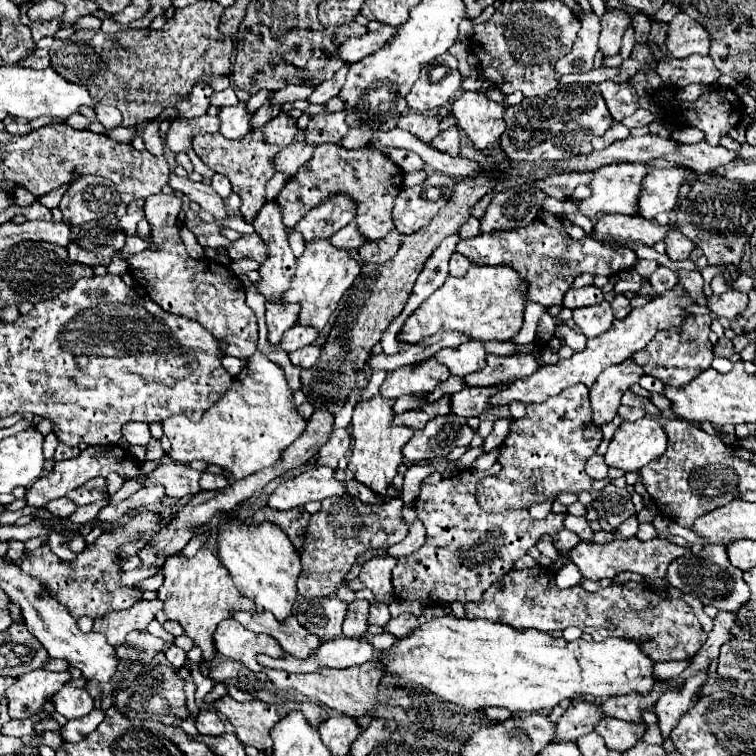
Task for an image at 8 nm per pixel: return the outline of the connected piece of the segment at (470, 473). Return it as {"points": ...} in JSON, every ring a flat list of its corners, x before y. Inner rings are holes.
{"points":[[494,464,486,472,478,472,474,468,468,468,468,470,460,470,452,478,444,478,436,486,430,486,430,484,422,486,422,490,414,502,414,508,418,512,418,518,424,522,426,542,410,556,404,556,398,560,398,564,392,572,392,586,394,586,396,598,418,600,422,606,448,606,452,602,460,602,460,604,478,602,480,596,494,582,502,580,502,576,506,576,512,570,514,562,518,558,522,558,538,542,538,538,542,534,552,536,564,528,564,518,568,514,550,512,544,520,536,520,530,516,530,512,526,508,508,510,502,514,488,514,486,510,482,510,482,506,478,504,478,498,476,498,476,484,480,480,484,480,486,476,498,474,500,468,502,468,500,464]]}

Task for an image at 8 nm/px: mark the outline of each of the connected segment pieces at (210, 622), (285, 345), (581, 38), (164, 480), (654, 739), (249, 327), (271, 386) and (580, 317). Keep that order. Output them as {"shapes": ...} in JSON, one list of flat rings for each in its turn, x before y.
{"shapes":[[[200,548,198,554,192,558,184,558,180,554,168,556,162,572,164,584,158,588,158,596,164,602,164,614,170,620,178,622,184,628,184,634,194,640,194,646,202,650,202,664,210,664,216,656,216,646,212,638,214,628,222,620,232,618,232,612,256,612,252,600,238,592,218,556,214,556,214,552,206,548]],[[294,324,290,330,284,332,282,340,280,340,280,348,286,352,294,352,302,346,312,344,318,338,318,330,314,326,302,326,302,324]],[[596,12,582,14,582,28,574,42,570,54,566,54,556,64,558,74,572,74,572,72,590,72,592,60,598,50,598,36,600,36,600,16]],[[162,464,154,472,148,474,148,480,144,482,144,486,162,484,168,496,182,498,182,496,200,492,198,480,200,480,200,472,184,464]],[[652,724,652,726,648,726,646,728,646,732,644,732,644,736,642,736,642,740,646,742,646,744,662,744,662,736,660,736,660,728,658,728,658,724]],[[154,194,146,198,144,204,144,212,146,212,146,220,152,226,152,234,150,240,156,244,156,250,144,250,140,254,134,254,128,258,128,266,130,266,130,274,134,276,134,280,146,290,148,298,154,300,158,306,162,306,166,312,178,314,178,316,186,316,190,320,200,322,208,332,212,332,218,340,226,342,228,346,224,348,224,354,248,360,248,356,252,356,256,352,256,342,258,342,258,324,256,324,256,316,252,312,252,308,246,304,246,294,242,288,242,282,238,280,238,276,226,268,222,268,220,264,212,262,212,260,200,260,200,258,192,258,186,254,184,244,180,240,178,234,177,218,182,200,174,194]],[[256,352,246,362,246,370,234,378,228,394,204,413,202,422,194,423,184,415,172,415,162,426,172,442,168,452,170,458,180,462,204,460,206,464,228,470,240,480,258,470,276,466,284,450,304,434,308,420,298,414,292,388,282,368]],[[604,300,594,306,576,308,572,318,574,318,574,322,578,324,578,328,582,330,582,334,586,338,596,338,596,336,604,334,612,326,614,312,612,312,610,304]]]}

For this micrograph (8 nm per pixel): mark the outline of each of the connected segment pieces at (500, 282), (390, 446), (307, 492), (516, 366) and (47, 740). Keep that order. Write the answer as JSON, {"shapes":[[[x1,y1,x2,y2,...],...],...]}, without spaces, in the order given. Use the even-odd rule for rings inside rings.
{"shapes":[[[470,266,466,276,448,276,442,288,430,294,418,310,404,322,398,340,408,344,418,344,426,336,438,330,460,330,474,340,510,340,518,334,524,322,528,284,520,272,512,266]],[[374,396,368,400,360,400,354,408,352,416,352,436,354,436,354,446,350,454,348,468,354,472,354,478,368,488,372,488,376,494,384,496,386,486,392,482,396,476,396,468,404,462,402,456,402,446,414,436,414,428,408,426,396,426,394,424,394,400,384,398,384,396]],[[318,466,282,482,268,498,268,506,276,510,292,510,296,506,304,506,310,500,342,496,344,492,346,488,334,478,334,470]],[[510,354,510,356,486,356,488,364,484,370,464,376,468,386,500,386,510,384,522,376,530,376,538,368,534,354]],[[45,731,43,733,42,744,49,746,53,750,58,750,63,744,59,731]]]}

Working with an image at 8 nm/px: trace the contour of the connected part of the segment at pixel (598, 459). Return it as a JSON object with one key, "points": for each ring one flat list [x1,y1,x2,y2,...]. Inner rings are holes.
{"points":[[594,454,594,456,586,462,586,472,588,472,590,478,598,478,598,480,606,478,606,474,608,474,608,466,606,466,606,462,604,462,604,456]]}

